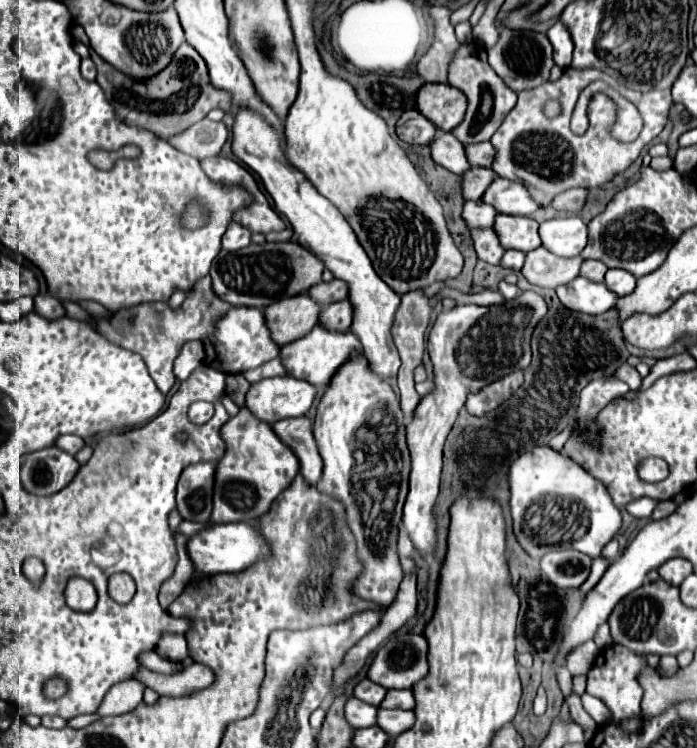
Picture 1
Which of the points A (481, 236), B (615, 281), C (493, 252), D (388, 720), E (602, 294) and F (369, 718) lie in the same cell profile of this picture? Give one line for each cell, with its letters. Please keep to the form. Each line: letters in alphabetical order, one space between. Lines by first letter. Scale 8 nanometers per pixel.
A C
B
D
E
F

